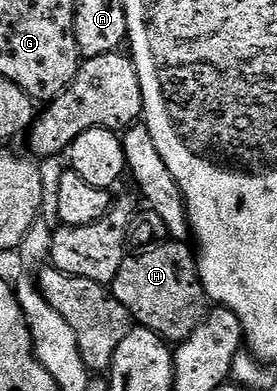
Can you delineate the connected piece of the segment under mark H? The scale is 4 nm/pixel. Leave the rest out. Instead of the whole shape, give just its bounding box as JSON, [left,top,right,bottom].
[109,240,209,343]

